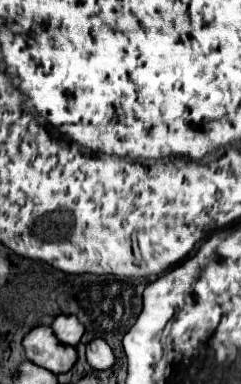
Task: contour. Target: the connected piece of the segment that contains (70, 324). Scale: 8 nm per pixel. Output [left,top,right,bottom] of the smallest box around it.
[52,314,84,346]

